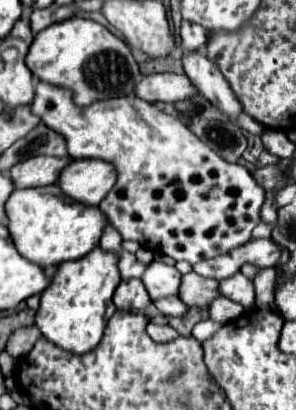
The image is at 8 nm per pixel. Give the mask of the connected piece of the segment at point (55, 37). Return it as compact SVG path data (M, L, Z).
M78 16L38 32L26 54L26 66L38 80L70 90L74 104L78 106L90 106L90 102L114 96L134 96L136 78L140 74L138 64L122 38L114 36L98 22Z

